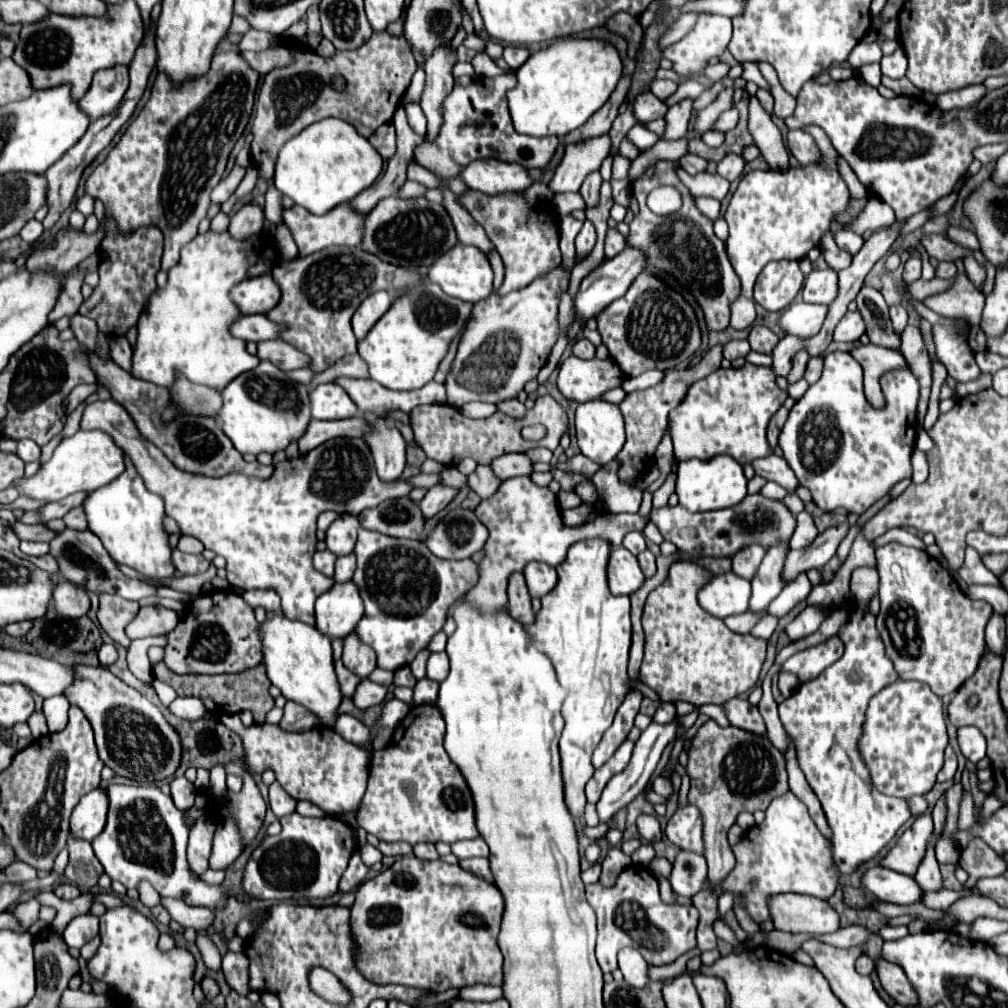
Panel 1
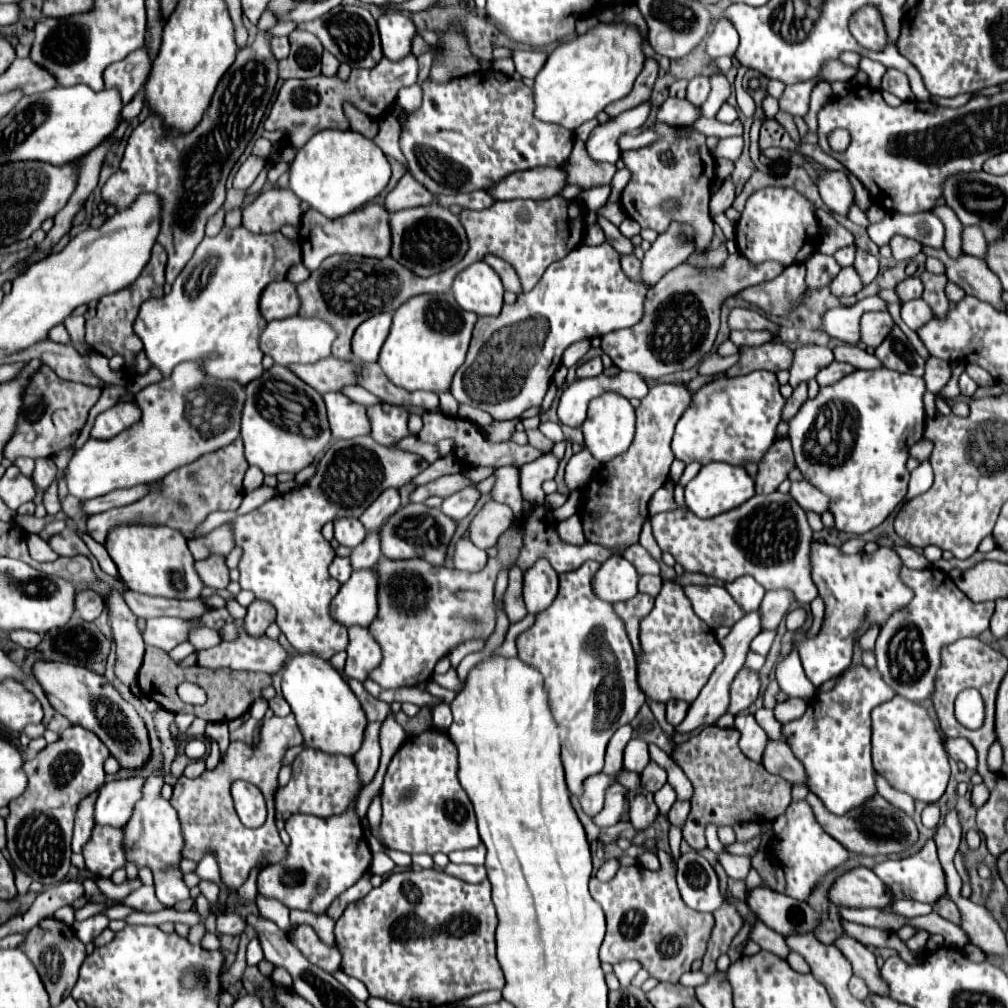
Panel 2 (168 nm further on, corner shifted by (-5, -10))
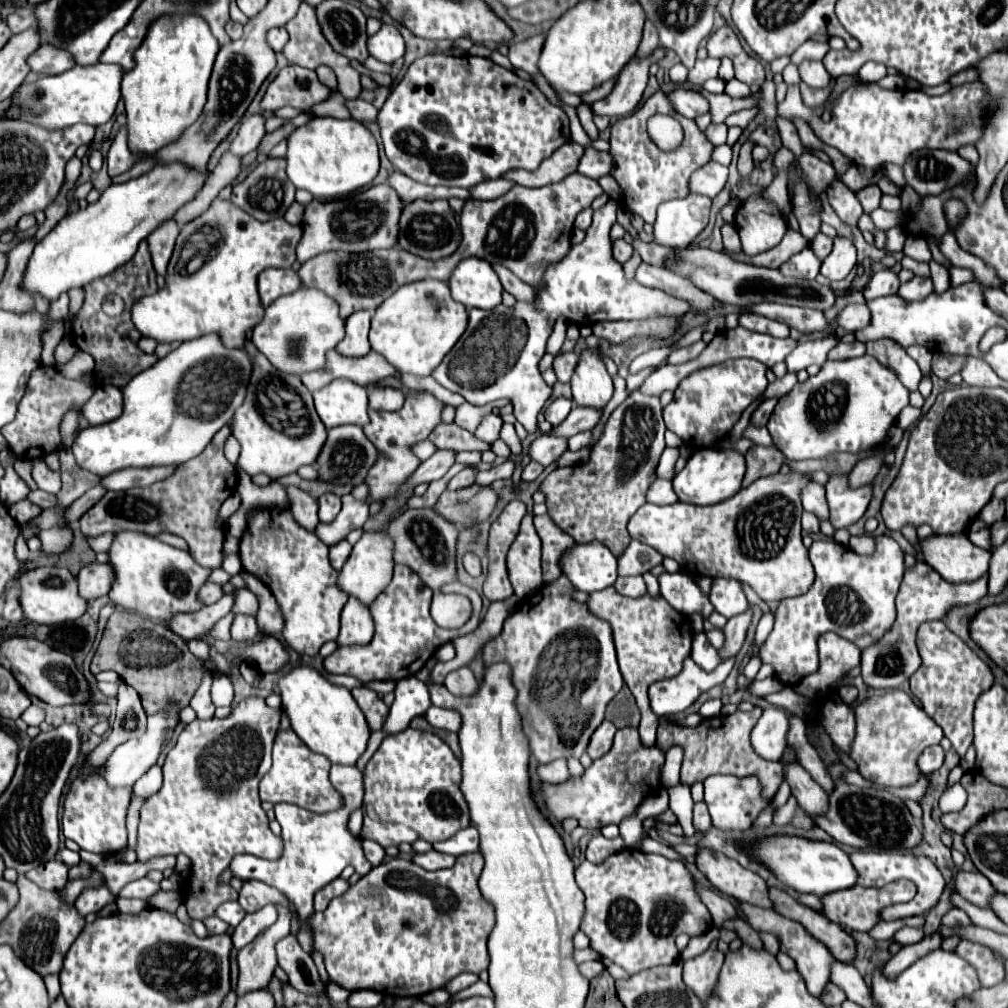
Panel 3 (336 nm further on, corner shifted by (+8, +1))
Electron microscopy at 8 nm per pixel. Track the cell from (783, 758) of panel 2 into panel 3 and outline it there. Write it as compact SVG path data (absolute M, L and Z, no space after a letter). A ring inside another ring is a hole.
M781 761L781 765L799 807L803 807L811 817L827 811L827 793L813 781L809 771L805 771L797 761Z

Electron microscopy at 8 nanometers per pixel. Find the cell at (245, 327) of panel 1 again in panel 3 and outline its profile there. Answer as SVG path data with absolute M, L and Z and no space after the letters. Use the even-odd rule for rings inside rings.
M297 289L287 297L279 297L265 309L263 321L253 329L253 345L271 361L271 365L291 375L317 371L325 363L325 353L343 339L345 321L339 319L339 307L321 291Z

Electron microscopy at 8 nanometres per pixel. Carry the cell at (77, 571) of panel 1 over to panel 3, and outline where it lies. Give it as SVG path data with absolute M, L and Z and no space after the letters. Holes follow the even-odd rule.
M205 583L205 585L197 591L197 599L199 599L203 605L215 603L221 595L223 595L221 585L215 585L215 583Z

